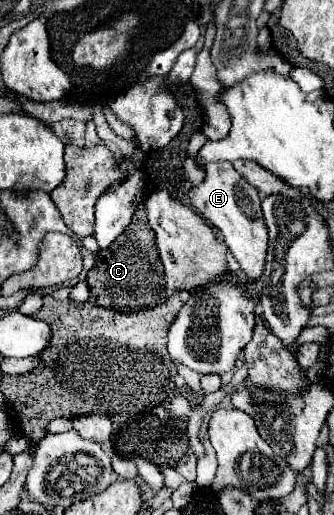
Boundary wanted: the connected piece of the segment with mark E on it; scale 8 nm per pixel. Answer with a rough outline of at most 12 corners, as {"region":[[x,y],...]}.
{"region":[[207,163],[191,205],[249,279],[267,253],[261,197],[231,163]]}

